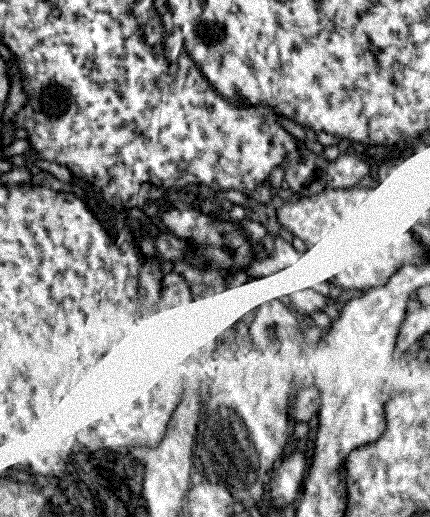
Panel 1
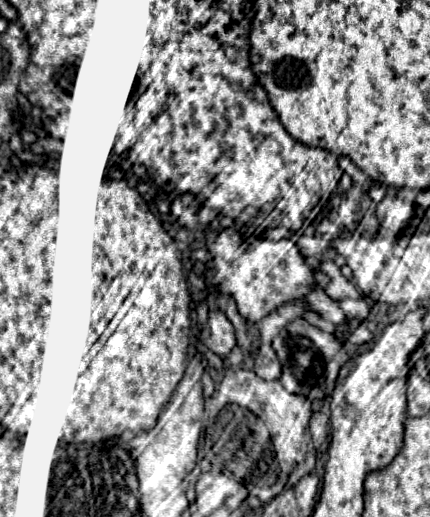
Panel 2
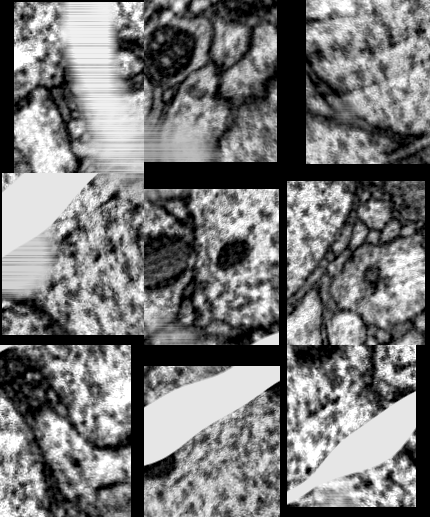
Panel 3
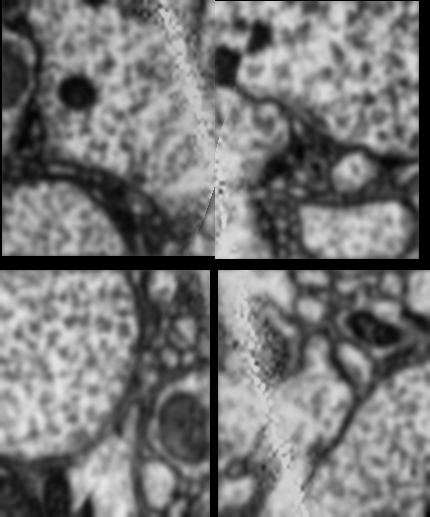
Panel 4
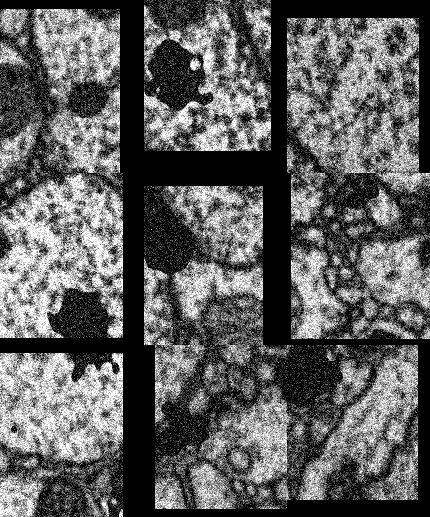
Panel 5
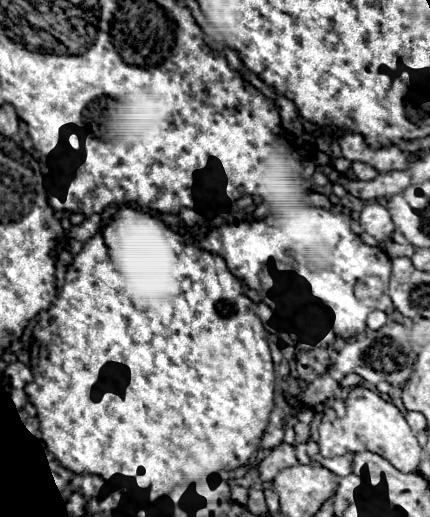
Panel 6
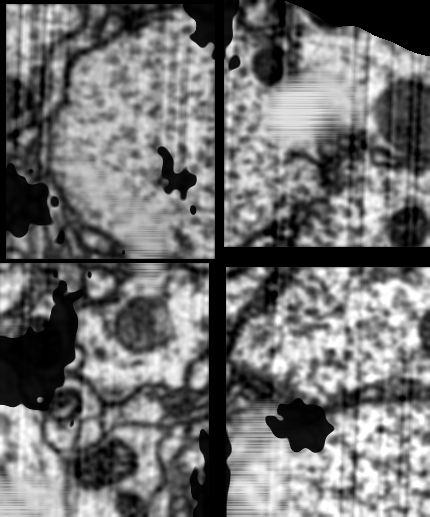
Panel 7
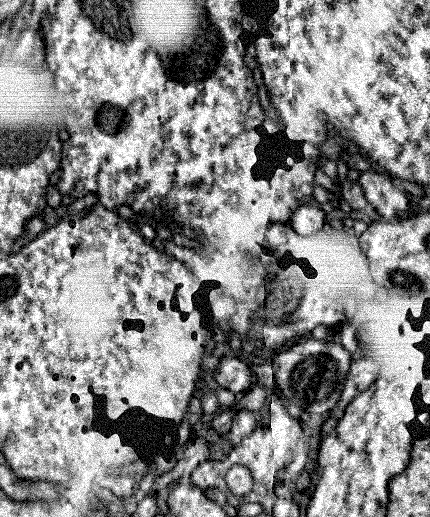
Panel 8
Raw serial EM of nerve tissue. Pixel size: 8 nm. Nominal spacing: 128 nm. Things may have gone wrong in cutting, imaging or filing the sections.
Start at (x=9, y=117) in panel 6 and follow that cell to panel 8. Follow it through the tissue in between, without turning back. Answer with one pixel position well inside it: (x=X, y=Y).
(x=30, y=48)

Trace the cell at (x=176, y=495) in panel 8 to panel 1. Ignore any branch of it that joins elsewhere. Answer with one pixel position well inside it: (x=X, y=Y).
(x=210, y=506)

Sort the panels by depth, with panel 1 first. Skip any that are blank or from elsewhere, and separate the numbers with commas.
1, 2, 4, 3, 5, 8, 7, 6

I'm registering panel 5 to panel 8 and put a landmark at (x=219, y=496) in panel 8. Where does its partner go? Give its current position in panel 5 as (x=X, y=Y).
(x=225, y=476)

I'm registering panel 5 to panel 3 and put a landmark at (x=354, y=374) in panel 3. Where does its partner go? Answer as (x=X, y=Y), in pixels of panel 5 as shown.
(x=212, y=23)

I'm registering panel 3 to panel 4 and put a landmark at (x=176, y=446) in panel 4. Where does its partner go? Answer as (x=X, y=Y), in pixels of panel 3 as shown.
(x=364, y=295)

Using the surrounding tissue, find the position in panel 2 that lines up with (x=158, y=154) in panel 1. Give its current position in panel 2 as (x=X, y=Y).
(x=216, y=175)

